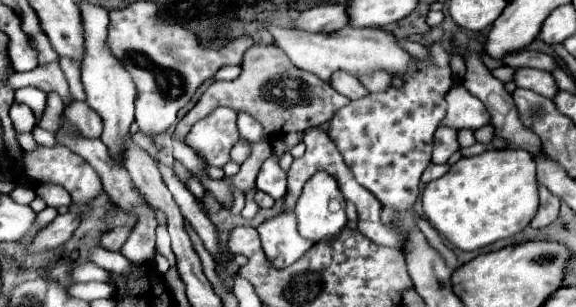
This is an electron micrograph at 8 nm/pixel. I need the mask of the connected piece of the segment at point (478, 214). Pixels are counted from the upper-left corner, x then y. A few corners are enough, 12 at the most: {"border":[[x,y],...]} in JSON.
{"border":[[528,151],[462,157],[424,217],[462,251],[536,215]]}

